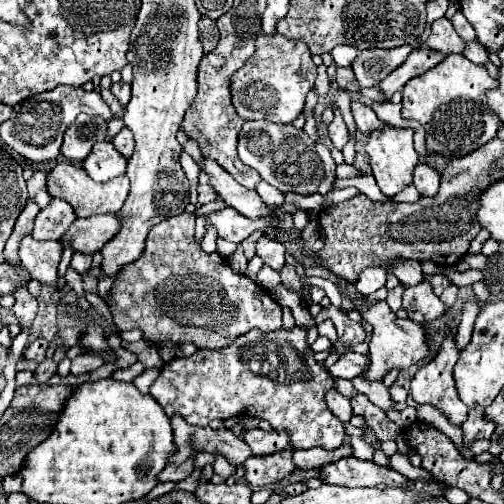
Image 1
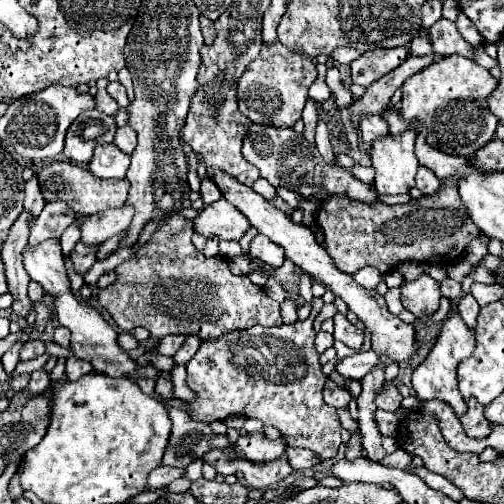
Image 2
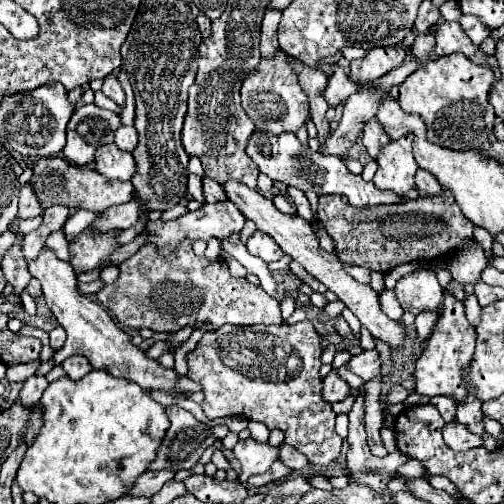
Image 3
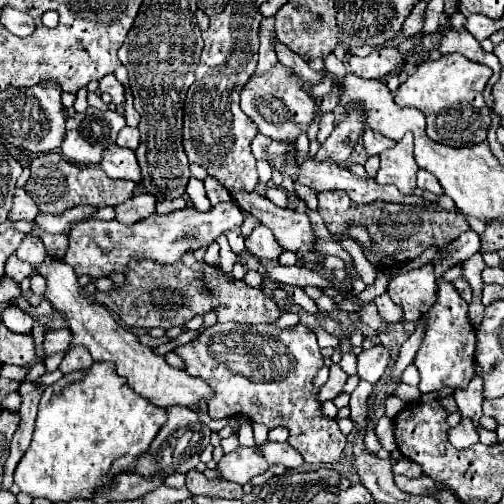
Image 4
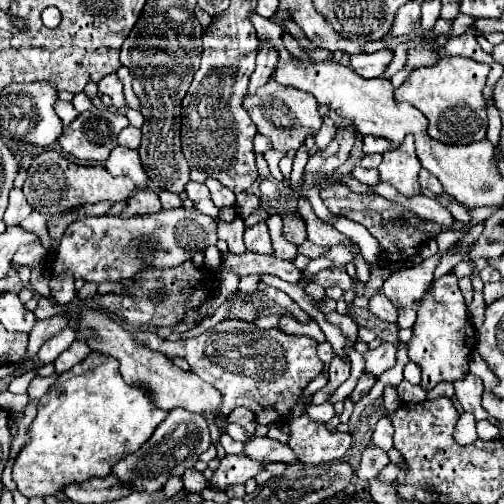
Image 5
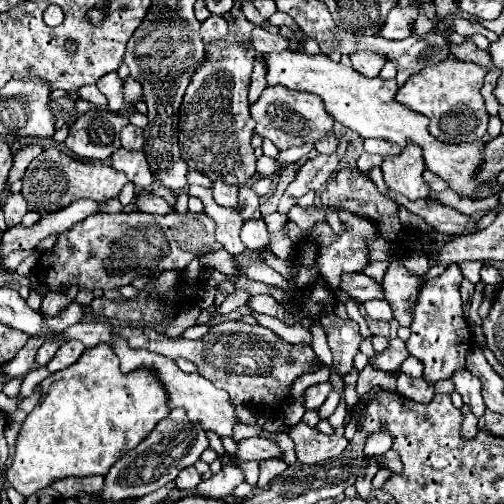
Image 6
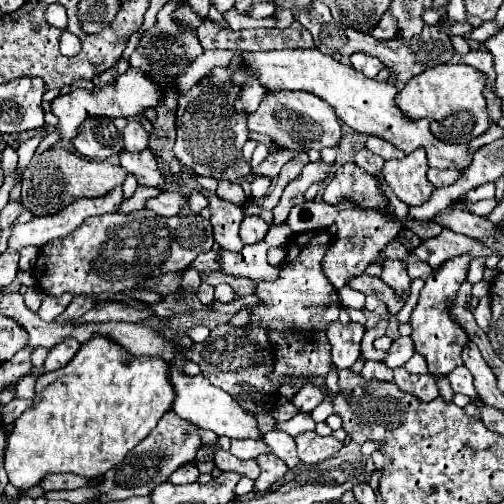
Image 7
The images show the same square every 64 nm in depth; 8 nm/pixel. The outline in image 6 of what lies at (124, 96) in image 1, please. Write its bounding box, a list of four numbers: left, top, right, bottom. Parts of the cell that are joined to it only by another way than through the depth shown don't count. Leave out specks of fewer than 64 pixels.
[96,72,124,110]

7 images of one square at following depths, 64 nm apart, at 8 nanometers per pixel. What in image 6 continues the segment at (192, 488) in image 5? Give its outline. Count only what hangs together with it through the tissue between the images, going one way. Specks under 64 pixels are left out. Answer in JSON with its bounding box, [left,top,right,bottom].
[176,466,202,488]

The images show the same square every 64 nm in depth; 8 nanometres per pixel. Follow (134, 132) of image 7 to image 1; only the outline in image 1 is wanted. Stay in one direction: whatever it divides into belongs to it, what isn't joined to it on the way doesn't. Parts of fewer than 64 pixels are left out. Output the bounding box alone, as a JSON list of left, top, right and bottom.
[112,128,134,158]

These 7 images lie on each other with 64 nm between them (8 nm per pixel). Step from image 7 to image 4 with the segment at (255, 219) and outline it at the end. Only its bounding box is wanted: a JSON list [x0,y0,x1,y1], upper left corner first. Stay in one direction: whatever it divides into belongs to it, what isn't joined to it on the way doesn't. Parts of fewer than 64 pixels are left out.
[246,226,282,260]

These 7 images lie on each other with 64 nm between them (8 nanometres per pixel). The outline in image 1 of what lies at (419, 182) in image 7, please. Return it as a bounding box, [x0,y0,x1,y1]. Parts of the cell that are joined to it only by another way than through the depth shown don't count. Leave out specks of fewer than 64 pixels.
[366,126,418,196]

